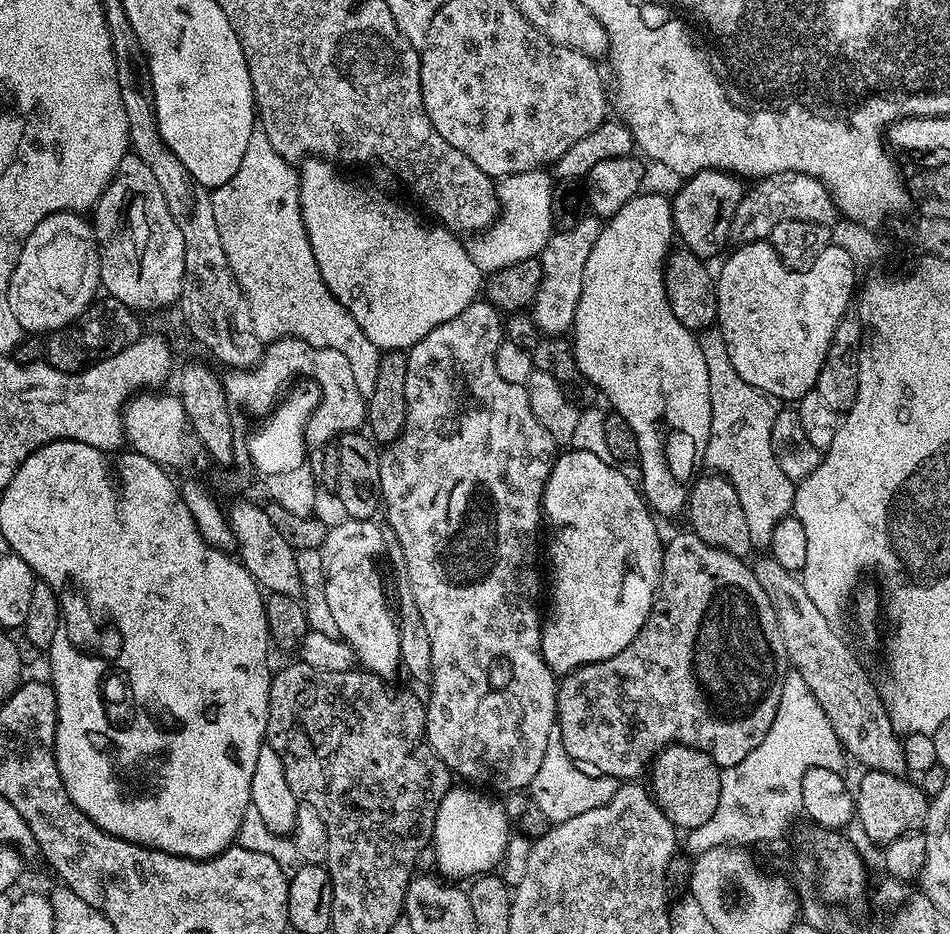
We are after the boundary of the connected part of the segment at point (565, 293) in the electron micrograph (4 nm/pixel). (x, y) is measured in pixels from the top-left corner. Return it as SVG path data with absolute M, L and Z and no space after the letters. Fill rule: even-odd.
M585 214L573 228L565 232L553 231L538 259L544 267L544 277L536 288L536 297L530 305L530 315L535 324L547 336L564 336L576 323L578 302L582 296L582 273L586 270L586 258L590 258L590 250L594 250L594 242L598 242L602 224L597 217Z

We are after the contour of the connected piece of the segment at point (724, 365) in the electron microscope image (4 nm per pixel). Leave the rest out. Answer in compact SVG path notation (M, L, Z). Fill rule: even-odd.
M719 327L705 328L698 339L710 378L712 411L710 438L702 460L712 467L709 469L726 477L734 490L738 490L738 502L742 502L742 511L750 526L753 549L764 550L772 543L774 526L791 513L796 493L796 484L782 474L782 466L778 466L778 458L774 458L774 450L770 446L770 430L774 426L777 409L769 397L750 386L750 382L744 381L738 370L734 370L730 350L726 350L726 338L722 338Z

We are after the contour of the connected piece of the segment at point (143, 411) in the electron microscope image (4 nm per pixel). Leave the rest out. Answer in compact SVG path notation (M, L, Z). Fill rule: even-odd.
M145 390L129 399L124 405L124 439L131 451L150 458L163 468L188 467L202 454L200 441L192 433L192 425L186 418L186 410L182 410L179 395L167 396L164 390Z

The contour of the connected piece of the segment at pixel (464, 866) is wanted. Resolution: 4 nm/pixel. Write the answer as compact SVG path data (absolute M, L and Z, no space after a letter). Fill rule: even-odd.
M472 786L460 787L464 788L449 787L446 798L442 798L442 806L438 806L438 818L434 822L434 834L432 835L431 843L434 852L436 848L437 869L435 868L435 871L441 877L447 878L452 882L464 882L469 878L483 876L491 873L493 870L499 869L510 837L510 831L508 831L510 817L505 805L500 800L499 802L491 800L487 796L487 794L489 795L487 791L477 790Z

